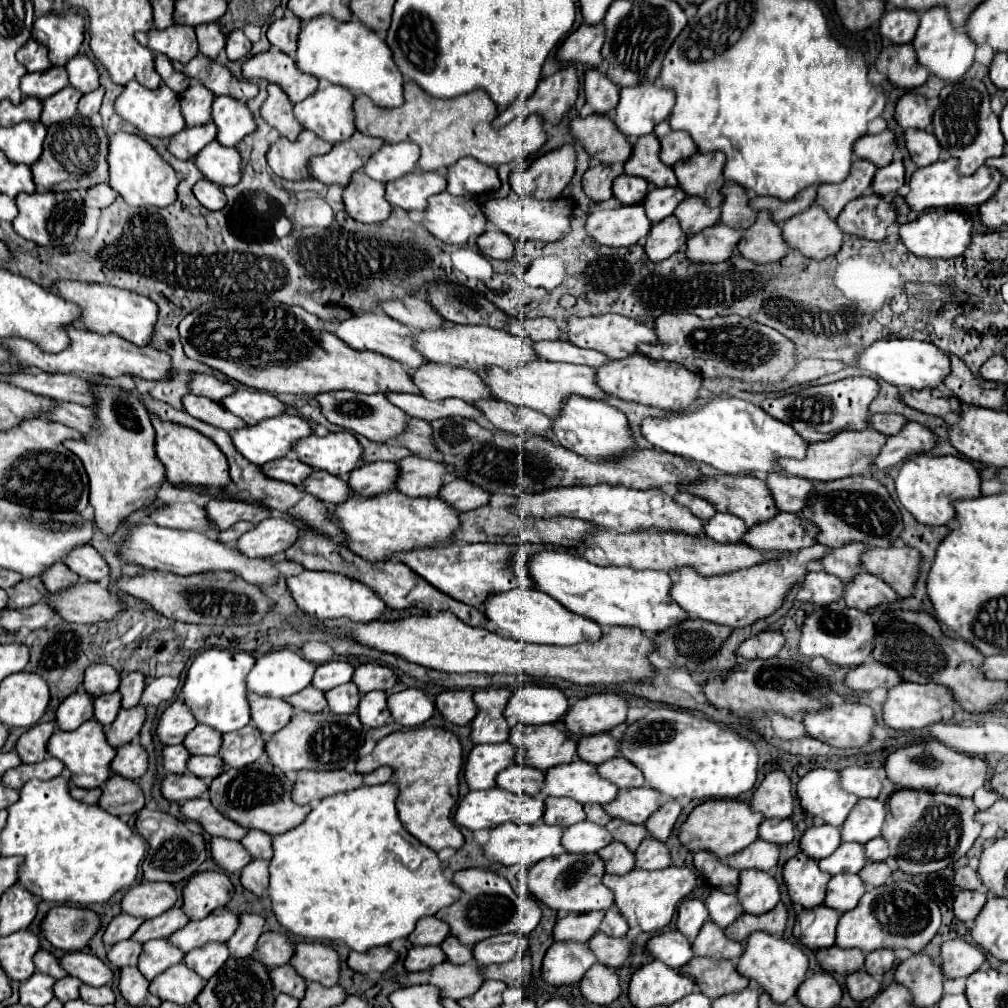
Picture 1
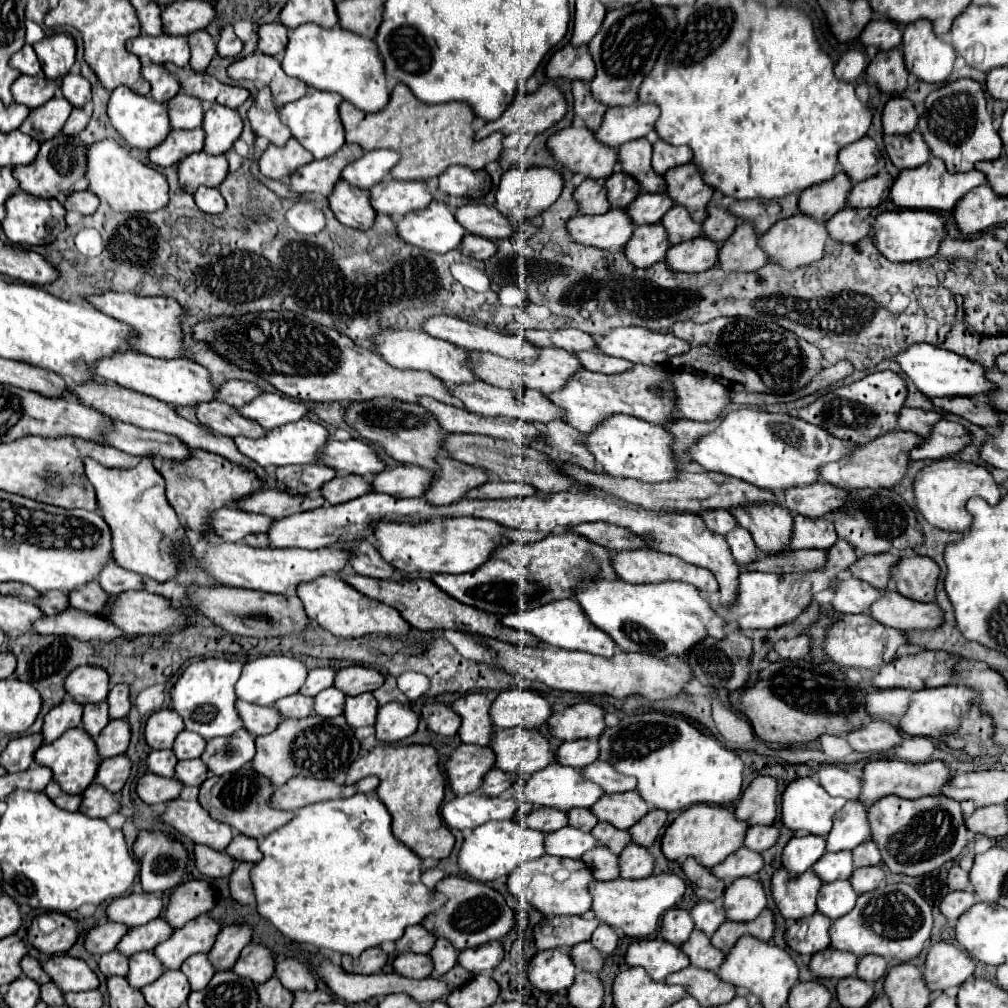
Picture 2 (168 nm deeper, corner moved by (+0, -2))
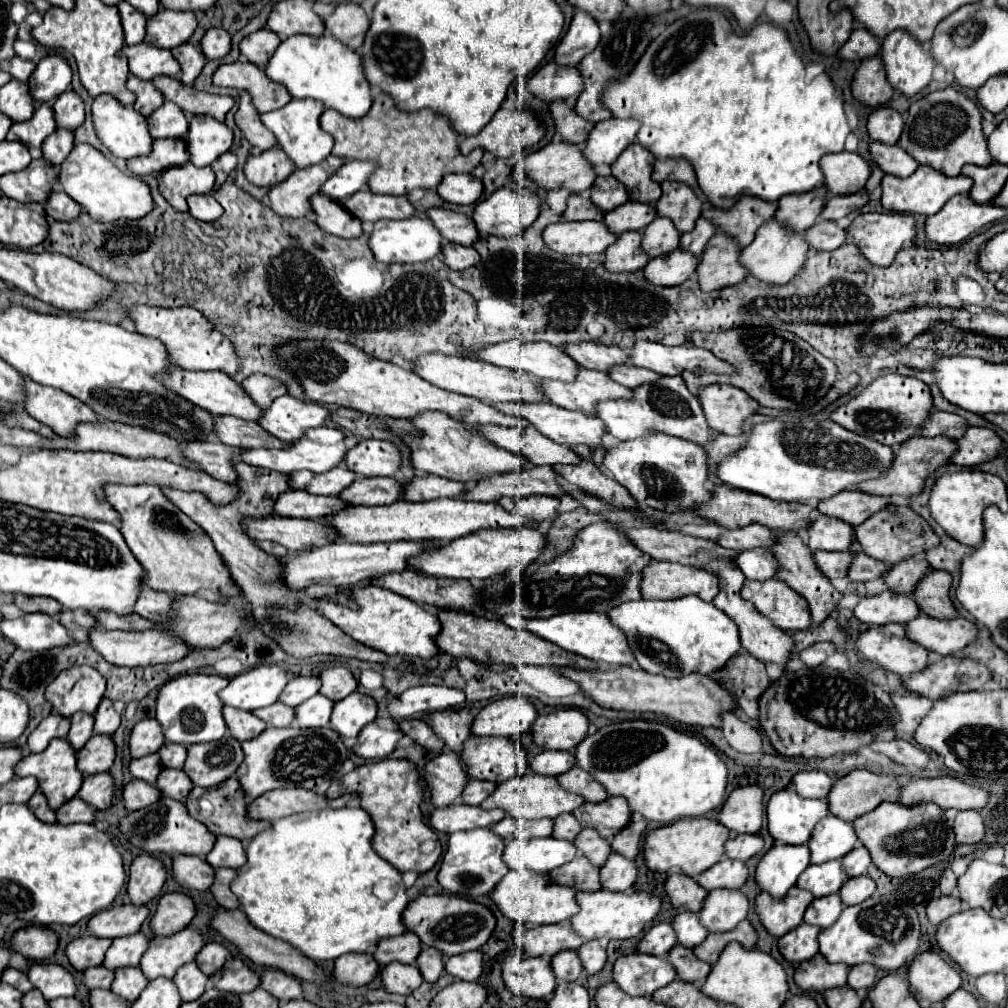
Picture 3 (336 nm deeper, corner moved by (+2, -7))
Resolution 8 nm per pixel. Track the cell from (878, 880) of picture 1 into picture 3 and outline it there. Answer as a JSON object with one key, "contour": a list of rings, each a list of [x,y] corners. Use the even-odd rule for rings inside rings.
{"contour":[[[860,875],[860,877],[848,879],[840,887],[838,895],[840,895],[840,899],[842,899],[844,905],[858,905],[858,903],[864,903],[866,899],[870,899],[874,891],[876,891],[874,879],[870,879],[868,875]]]}

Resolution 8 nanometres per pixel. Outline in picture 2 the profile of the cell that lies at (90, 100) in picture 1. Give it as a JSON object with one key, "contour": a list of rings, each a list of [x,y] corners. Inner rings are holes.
{"contour":[[[88,106],[74,108],[72,114],[70,114],[70,118],[68,118],[68,122],[66,122],[66,126],[64,126],[64,132],[70,134],[70,136],[80,134],[88,126],[90,118],[92,118],[92,110]]]}

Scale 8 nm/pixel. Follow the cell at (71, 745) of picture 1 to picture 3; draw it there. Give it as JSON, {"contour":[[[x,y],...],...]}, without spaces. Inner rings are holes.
{"contour":[[[52,739],[50,745],[42,751],[42,753],[30,753],[28,757],[24,757],[18,767],[14,767],[16,777],[36,777],[38,779],[38,789],[46,795],[50,809],[58,809],[62,803],[70,801],[80,785],[82,785],[82,773],[76,769],[76,751],[72,749],[72,745],[66,739]]]}

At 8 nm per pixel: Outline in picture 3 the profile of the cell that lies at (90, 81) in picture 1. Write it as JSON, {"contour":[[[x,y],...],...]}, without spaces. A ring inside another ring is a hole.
{"contour":[[[74,91],[62,93],[52,105],[56,127],[76,131],[84,123],[84,103]]]}

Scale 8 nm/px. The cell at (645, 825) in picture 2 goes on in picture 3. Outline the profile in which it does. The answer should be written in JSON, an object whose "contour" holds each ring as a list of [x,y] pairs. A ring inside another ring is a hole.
{"contour":[[[646,821],[628,823],[614,839],[612,839],[612,851],[620,853],[626,859],[634,859],[640,851],[640,835],[646,827]]]}

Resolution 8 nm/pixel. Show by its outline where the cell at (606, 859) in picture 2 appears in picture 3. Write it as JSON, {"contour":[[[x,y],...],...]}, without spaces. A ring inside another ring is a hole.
{"contour":[[[578,855],[578,859],[572,859],[566,863],[566,867],[558,867],[558,871],[550,871],[550,881],[568,885],[576,891],[598,891],[600,881],[598,881],[598,867],[594,867],[586,857]]]}

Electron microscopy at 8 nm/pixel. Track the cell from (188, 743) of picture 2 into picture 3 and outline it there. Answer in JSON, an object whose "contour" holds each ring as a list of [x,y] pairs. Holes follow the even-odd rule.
{"contour":[[[164,743],[158,749],[158,755],[160,755],[160,763],[164,767],[180,769],[184,765],[184,761],[186,761],[186,747],[176,745],[176,743]]]}

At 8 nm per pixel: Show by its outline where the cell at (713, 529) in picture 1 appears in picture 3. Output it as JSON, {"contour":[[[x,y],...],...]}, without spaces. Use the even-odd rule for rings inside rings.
{"contour":[[[762,547],[738,553],[736,565],[742,569],[746,579],[752,581],[774,579],[778,571],[778,559],[774,559],[774,553],[770,549],[762,549]]]}

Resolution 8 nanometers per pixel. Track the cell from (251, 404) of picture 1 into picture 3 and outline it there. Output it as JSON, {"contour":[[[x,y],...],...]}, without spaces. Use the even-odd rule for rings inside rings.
{"contour":[[[284,395],[264,411],[260,427],[282,441],[294,443],[304,435],[306,429],[322,427],[328,415],[330,411],[320,403],[308,403],[292,395]]]}

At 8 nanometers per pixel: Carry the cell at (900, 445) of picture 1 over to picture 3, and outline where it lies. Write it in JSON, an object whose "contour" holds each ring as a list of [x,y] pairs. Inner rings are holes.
{"contour":[[[970,427],[962,439],[958,439],[958,453],[952,455],[952,463],[960,467],[976,467],[992,461],[1000,455],[1004,441],[1000,435],[986,427]]]}

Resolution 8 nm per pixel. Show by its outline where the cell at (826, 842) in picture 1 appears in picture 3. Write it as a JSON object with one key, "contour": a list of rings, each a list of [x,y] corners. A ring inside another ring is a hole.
{"contour":[[[774,845],[756,865],[756,885],[760,891],[780,899],[796,883],[800,873],[810,865],[810,849],[806,845]]]}

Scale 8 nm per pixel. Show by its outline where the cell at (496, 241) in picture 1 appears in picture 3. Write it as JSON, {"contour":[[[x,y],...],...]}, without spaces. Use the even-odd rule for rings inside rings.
{"contour":[[[454,243],[442,245],[442,257],[444,257],[444,263],[456,271],[468,269],[468,267],[476,265],[480,259],[480,255],[474,247],[464,247],[464,245],[454,245]]]}

